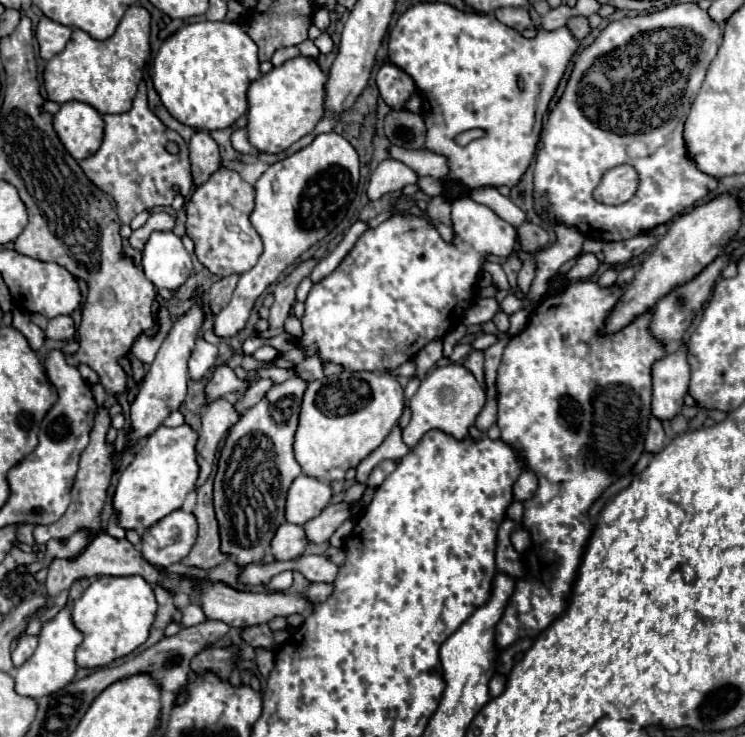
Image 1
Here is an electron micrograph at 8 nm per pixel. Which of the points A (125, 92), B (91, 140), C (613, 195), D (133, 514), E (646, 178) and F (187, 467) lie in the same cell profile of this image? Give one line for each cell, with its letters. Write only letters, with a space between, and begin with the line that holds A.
A
B
C
D F
E

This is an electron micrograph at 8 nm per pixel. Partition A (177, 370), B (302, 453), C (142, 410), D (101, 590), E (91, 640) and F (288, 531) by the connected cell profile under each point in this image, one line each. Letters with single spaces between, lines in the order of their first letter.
A C
B
D E
F

